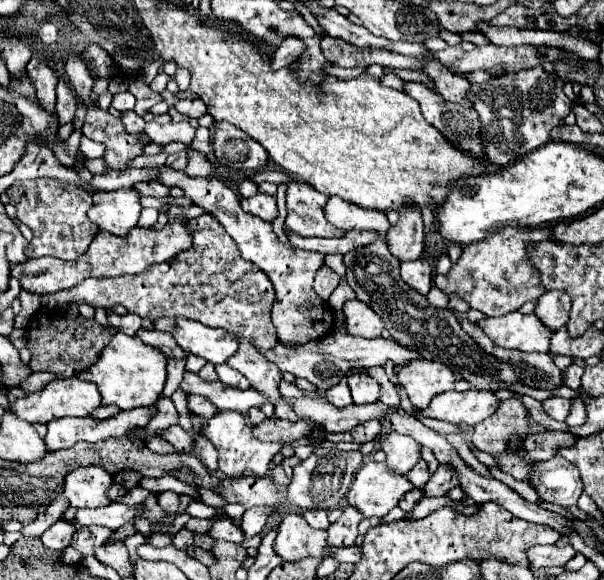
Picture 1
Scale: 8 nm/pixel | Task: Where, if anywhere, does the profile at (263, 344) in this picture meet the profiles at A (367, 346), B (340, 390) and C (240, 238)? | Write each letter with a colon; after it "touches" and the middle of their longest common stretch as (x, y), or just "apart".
A: touches (271, 360)
B: apart
C: touches (254, 264)

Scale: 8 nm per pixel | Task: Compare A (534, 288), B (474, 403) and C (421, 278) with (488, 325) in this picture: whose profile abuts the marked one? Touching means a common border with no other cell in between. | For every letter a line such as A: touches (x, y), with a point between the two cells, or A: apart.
A: touches (503, 314)
B: apart
C: apart

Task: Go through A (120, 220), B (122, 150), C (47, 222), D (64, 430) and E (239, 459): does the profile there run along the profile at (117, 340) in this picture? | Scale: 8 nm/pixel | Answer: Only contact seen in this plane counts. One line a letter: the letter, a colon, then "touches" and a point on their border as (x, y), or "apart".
A: apart
B: apart
C: apart
D: touches (137, 406)
E: apart

